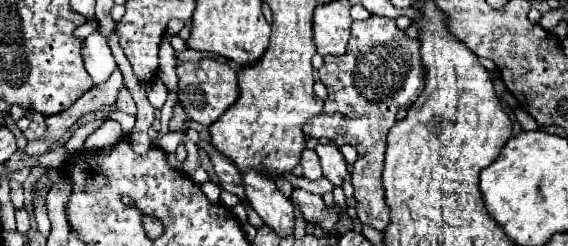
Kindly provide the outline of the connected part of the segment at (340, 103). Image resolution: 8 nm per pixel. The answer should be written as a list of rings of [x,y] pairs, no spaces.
[[[371,16],[363,22],[353,22],[347,52],[343,56],[325,56],[319,68],[319,80],[327,88],[323,112],[303,124],[305,136],[325,136],[335,146],[351,144],[357,150],[359,158],[351,172],[357,218],[361,224],[369,224],[375,230],[385,230],[389,222],[389,208],[381,188],[387,132],[397,122],[397,112],[409,108],[425,86],[419,48],[421,42],[399,30],[393,18]]]

